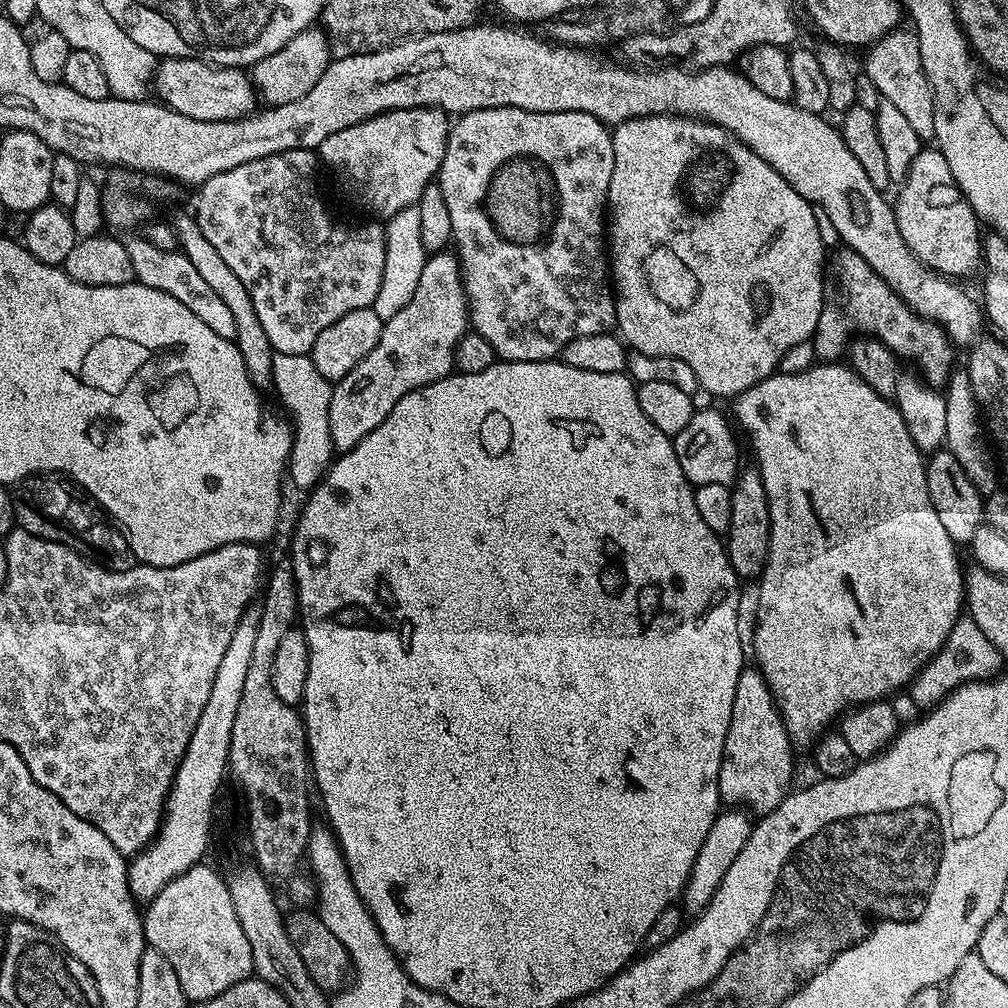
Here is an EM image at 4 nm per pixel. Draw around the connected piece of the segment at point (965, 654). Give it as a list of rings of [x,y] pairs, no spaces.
[[[967,614],[961,615],[950,630],[946,642],[936,653],[936,657],[925,664],[923,670],[912,681],[910,694],[916,704],[935,706],[949,692],[953,692],[965,682],[993,679],[1001,671],[1000,663],[1002,663],[1000,651],[996,649],[994,642],[990,642],[990,638],[986,638],[986,634],[982,634],[982,630],[978,630],[978,622],[974,622]]]

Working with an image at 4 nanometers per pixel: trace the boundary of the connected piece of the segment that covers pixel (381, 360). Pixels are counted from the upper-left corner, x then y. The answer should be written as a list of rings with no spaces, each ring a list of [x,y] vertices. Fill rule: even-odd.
[[[455,251],[431,253],[422,266],[422,278],[418,278],[414,298],[410,298],[410,302],[406,302],[406,306],[402,306],[394,318],[384,321],[378,346],[374,346],[374,350],[370,350],[370,354],[366,354],[366,358],[362,358],[362,362],[358,362],[358,366],[346,374],[346,378],[335,381],[329,408],[329,432],[335,451],[343,454],[358,446],[358,442],[362,442],[362,438],[373,432],[390,414],[390,410],[394,410],[397,402],[406,398],[406,394],[423,388],[425,384],[438,382],[444,376],[453,375],[456,347],[469,328],[468,296],[464,292],[460,261]]]

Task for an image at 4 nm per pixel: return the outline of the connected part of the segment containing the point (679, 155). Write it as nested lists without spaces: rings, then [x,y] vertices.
[[[639,116],[615,125],[612,132],[614,174],[610,174],[606,205],[606,236],[610,241],[610,280],[616,298],[616,325],[625,345],[633,352],[651,356],[682,358],[698,378],[701,389],[712,396],[735,398],[750,386],[762,382],[780,367],[782,354],[798,342],[811,340],[818,326],[824,297],[824,246],[815,221],[814,207],[798,194],[754,150],[736,140],[724,128],[686,116]]]

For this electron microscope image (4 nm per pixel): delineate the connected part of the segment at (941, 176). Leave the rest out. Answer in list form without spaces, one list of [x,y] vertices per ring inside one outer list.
[[[928,147],[920,151],[918,158],[914,158],[904,183],[899,185],[897,192],[900,193],[897,194],[896,200],[894,199],[896,225],[902,234],[902,242],[910,246],[910,250],[919,258],[921,264],[949,278],[968,276],[982,264],[982,225],[977,220],[970,202],[956,184],[954,174],[950,174],[950,165],[947,164],[946,158],[935,147]]]

